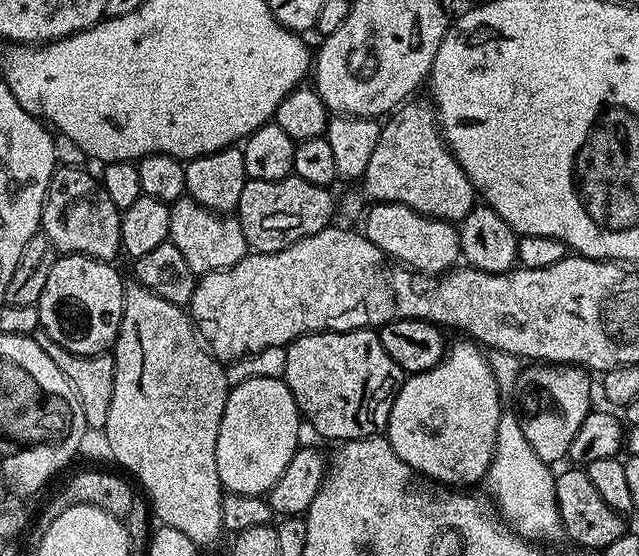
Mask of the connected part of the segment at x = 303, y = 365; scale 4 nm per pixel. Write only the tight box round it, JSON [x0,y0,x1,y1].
[284,329,404,443]

